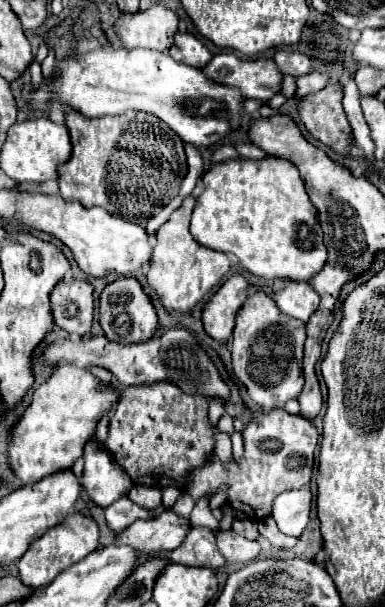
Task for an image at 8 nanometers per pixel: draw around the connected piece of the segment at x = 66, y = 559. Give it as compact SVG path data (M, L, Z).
M80 512L68 514L66 520L52 526L44 536L40 536L40 540L34 540L28 546L26 554L18 562L20 580L24 580L24 584L28 584L32 588L40 588L40 586L50 584L60 572L64 572L72 564L86 558L92 550L96 550L98 540L100 540L100 530L98 530L98 524L92 516L84 516Z

